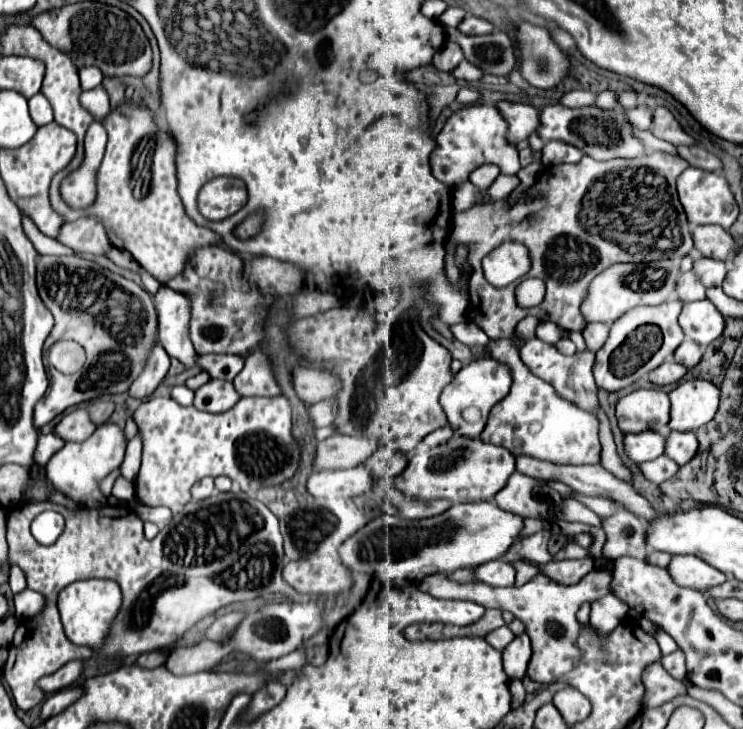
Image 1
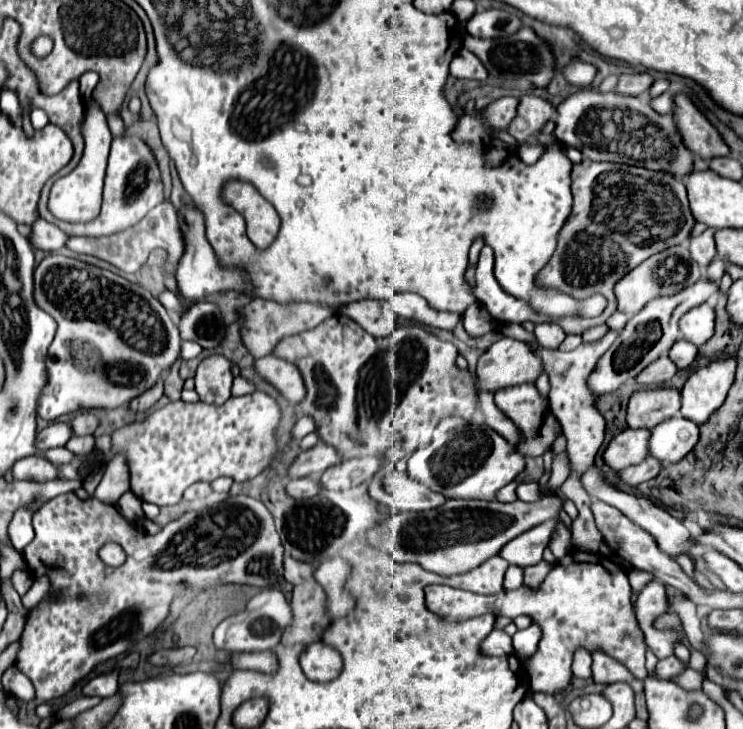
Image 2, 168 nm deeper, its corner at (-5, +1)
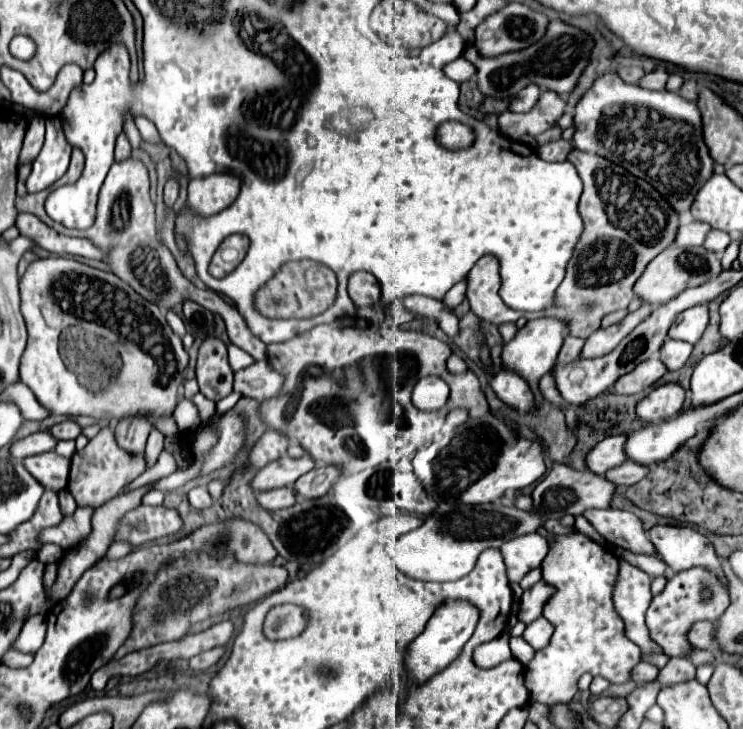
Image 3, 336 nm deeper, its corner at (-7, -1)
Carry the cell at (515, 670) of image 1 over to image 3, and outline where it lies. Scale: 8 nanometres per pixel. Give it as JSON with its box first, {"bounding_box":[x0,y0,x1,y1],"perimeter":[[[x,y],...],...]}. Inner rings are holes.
{"bounding_box":[523,616,553,650],"perimeter":[[[543,616],[533,620],[533,624],[527,626],[527,630],[523,632],[523,638],[535,648],[535,650],[541,650],[545,648],[549,642],[551,642],[551,636],[553,636],[553,626],[551,622],[547,622]]]}

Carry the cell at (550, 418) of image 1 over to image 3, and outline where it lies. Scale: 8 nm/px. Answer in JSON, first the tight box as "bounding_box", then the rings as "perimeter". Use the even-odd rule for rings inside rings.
{"bounding_box":[489,370,533,412],"perimeter":[[[499,370],[489,384],[495,390],[495,394],[515,410],[529,412],[533,408],[533,392],[527,380],[523,380],[519,374],[511,370]]]}

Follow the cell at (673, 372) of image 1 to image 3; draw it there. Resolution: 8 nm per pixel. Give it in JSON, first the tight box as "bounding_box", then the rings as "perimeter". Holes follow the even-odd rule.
{"bounding_box":[611,356,667,394],"perimeter":[[[653,356],[649,360],[645,360],[643,364],[637,364],[637,368],[633,368],[631,372],[623,374],[611,392],[615,394],[637,394],[637,392],[643,392],[647,388],[651,388],[663,374],[667,372],[665,364]]]}

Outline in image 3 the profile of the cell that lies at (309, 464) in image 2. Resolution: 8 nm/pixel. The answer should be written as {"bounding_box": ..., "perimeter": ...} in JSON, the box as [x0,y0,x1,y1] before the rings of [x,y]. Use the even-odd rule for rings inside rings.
{"bounding_box":[249,456,315,492],"perimeter":[[[283,456],[283,458],[275,460],[275,462],[263,466],[253,476],[249,486],[255,492],[291,486],[303,472],[309,472],[311,468],[315,468],[315,462],[311,460],[311,456],[303,456],[303,458],[297,458],[297,460],[289,458],[289,456]]]}

